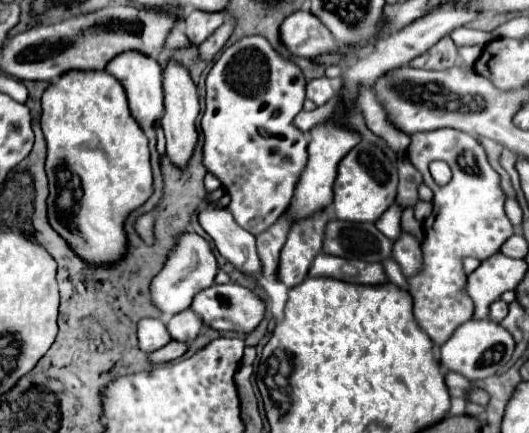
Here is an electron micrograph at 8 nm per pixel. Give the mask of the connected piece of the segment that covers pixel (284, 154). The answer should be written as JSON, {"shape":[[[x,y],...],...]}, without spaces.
{"shape":[[[244,37],[240,41],[236,41],[234,45],[230,45],[228,49],[224,49],[224,53],[218,57],[218,61],[214,63],[212,71],[208,73],[208,79],[206,79],[206,111],[202,115],[202,121],[200,121],[200,127],[202,127],[202,133],[204,133],[204,165],[210,173],[218,175],[218,179],[222,181],[222,187],[232,195],[232,203],[228,205],[234,219],[238,219],[238,225],[242,225],[244,229],[248,229],[252,235],[258,235],[262,231],[266,231],[284,211],[286,207],[290,205],[290,199],[294,195],[294,187],[300,179],[300,173],[302,173],[302,167],[306,165],[306,147],[308,147],[308,137],[302,133],[302,131],[296,131],[296,127],[292,125],[292,119],[298,111],[302,111],[302,103],[304,103],[304,77],[300,73],[300,69],[292,63],[292,61],[286,61],[282,59],[274,49],[272,45],[264,39],[264,37]]]}

